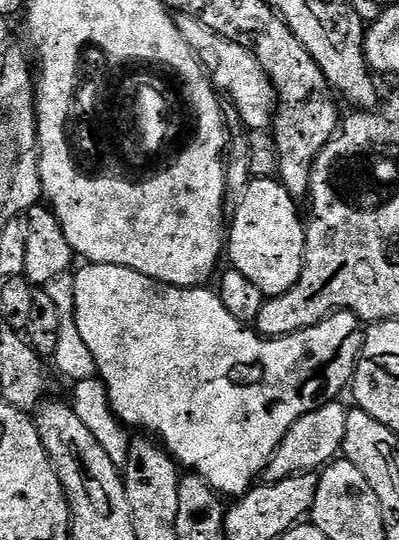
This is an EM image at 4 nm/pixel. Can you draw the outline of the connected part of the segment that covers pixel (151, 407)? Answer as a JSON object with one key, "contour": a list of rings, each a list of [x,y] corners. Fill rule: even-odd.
{"contour":[[[88,263],[80,272],[77,270],[74,275],[74,317],[78,321],[78,333],[82,333],[82,341],[86,341],[86,346],[90,348],[90,353],[94,353],[94,361],[96,362],[96,373],[101,382],[104,383],[108,391],[109,405],[112,407],[112,413],[117,419],[128,429],[133,427],[141,427],[141,432],[147,433],[149,436],[158,437],[159,442],[163,443],[169,455],[176,460],[181,468],[187,469],[189,472],[202,476],[205,481],[221,496],[239,497],[247,493],[252,486],[263,476],[264,471],[268,467],[268,462],[272,460],[272,454],[278,449],[278,445],[282,441],[282,437],[286,437],[286,433],[290,429],[290,425],[294,425],[294,421],[298,421],[298,417],[302,417],[306,413],[310,413],[314,409],[318,409],[324,403],[331,403],[341,398],[340,394],[345,394],[346,388],[351,384],[352,375],[356,371],[356,363],[360,359],[360,350],[364,347],[364,336],[362,334],[362,320],[353,313],[353,311],[337,311],[334,315],[327,315],[322,322],[313,327],[302,329],[293,335],[283,335],[277,339],[269,339],[261,337],[251,326],[234,321],[234,317],[230,317],[230,312],[227,311],[226,305],[222,305],[219,294],[215,290],[207,291],[207,286],[201,285],[198,287],[171,287],[165,283],[154,281],[150,277],[146,277],[142,273],[138,273],[134,269],[126,269],[122,265],[102,265],[101,263]]]}

